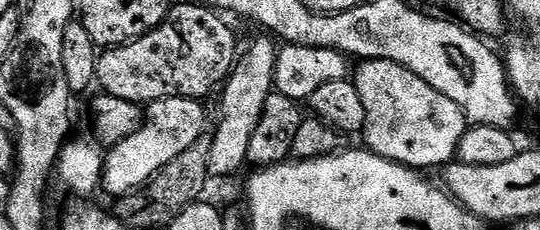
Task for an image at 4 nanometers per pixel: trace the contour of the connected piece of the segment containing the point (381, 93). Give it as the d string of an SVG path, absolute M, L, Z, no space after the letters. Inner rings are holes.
M366 60L359 67L354 72L354 83L358 98L362 98L362 107L366 109L362 139L368 143L365 144L367 151L417 170L439 169L449 163L455 157L456 147L466 127L466 121L463 115L458 114L456 104L438 95L429 84L422 82L422 78L418 78L418 74L392 60Z

